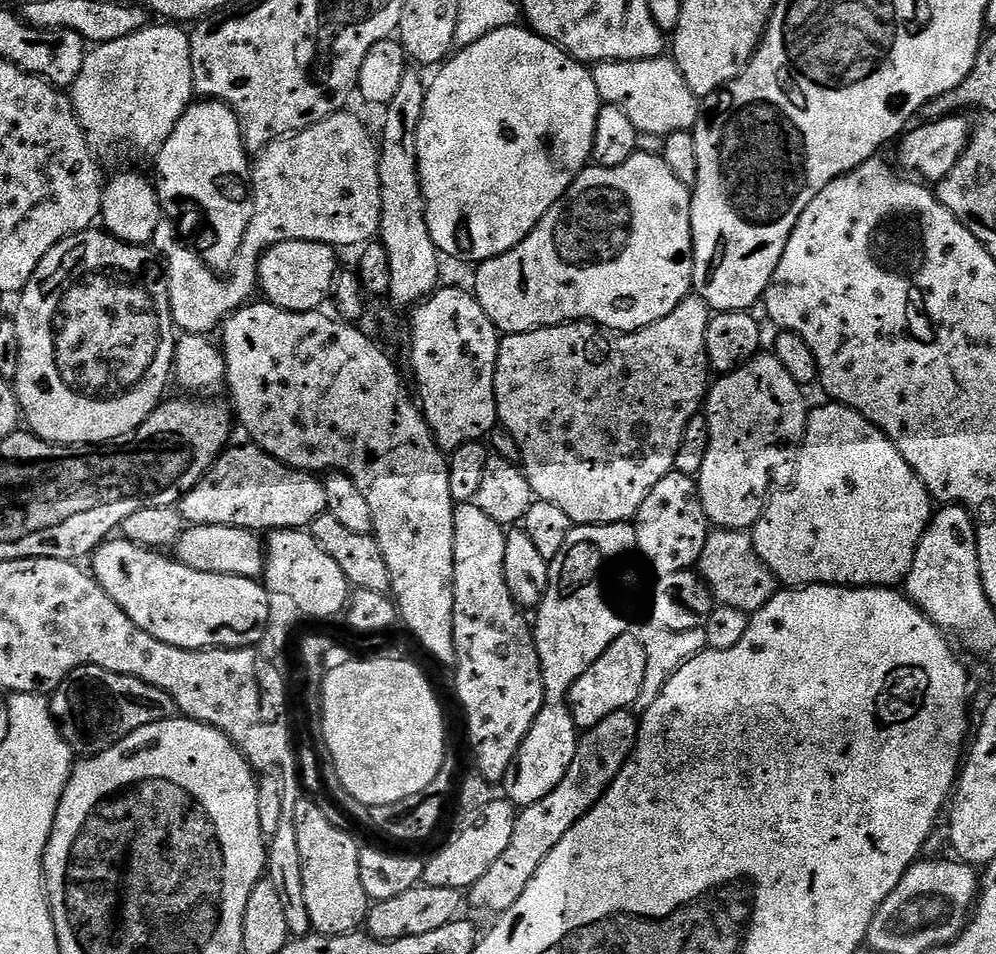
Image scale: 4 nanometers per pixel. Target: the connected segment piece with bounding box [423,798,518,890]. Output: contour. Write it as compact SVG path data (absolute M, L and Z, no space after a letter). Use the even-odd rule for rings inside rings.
M493 798L486 802L486 806L463 813L456 829L449 834L448 841L432 857L427 857L423 883L461 890L471 888L478 878L482 878L482 874L486 874L486 870L490 870L490 865L505 852L506 846L510 846L517 811L516 805L509 800Z

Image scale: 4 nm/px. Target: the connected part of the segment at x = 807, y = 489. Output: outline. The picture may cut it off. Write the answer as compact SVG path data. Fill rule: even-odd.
M827 402L821 408L813 407L808 413L808 429L804 432L804 443L800 445L800 455L796 462L796 474L794 479L791 481L790 487L792 489L789 492L784 492L781 496L773 495L771 499L767 501L764 505L764 512L760 515L760 521L758 521L754 527L751 529L750 535L754 546L756 547L756 552L760 556L760 560L764 565L772 571L772 575L776 577L777 581L784 586L811 586L813 584L835 584L837 586L896 586L896 584L907 577L908 571L912 569L912 563L914 562L914 554L916 553L916 547L918 542L922 538L922 534L928 529L929 522L932 521L934 515L934 501L931 496L928 495L926 486L918 479L914 474L914 470L906 462L906 458L902 458L902 454L898 454L898 450L894 446L894 442L888 440L888 436L881 428L874 427L866 417L862 414L858 414L852 408L848 408L844 404L837 404L835 402Z

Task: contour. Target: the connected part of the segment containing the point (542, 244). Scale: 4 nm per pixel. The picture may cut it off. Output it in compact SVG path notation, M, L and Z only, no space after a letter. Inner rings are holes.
M637 150L628 161L613 168L601 168L589 166L578 174L578 178L546 210L546 214L534 226L534 230L518 246L514 246L506 254L496 257L495 260L483 261L475 269L474 295L476 301L486 310L486 314L497 326L497 329L504 334L515 334L518 332L532 332L535 328L553 328L556 324L567 324L569 322L591 322L600 325L602 328L614 332L637 332L639 328L650 326L666 314L674 310L692 292L692 223L690 214L692 213L692 193L689 185L678 182L666 166L663 155L651 156L648 152Z

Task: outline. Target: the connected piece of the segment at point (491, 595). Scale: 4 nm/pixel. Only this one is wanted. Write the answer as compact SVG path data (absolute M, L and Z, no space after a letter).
M474 502L456 504L452 514L456 696L468 719L475 771L496 786L544 705L542 670L533 625L506 586L505 525L494 522Z

